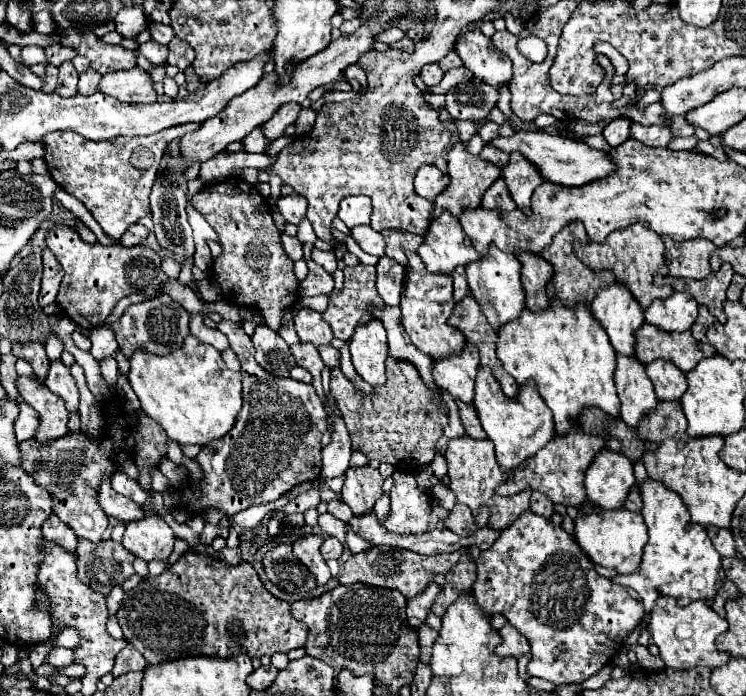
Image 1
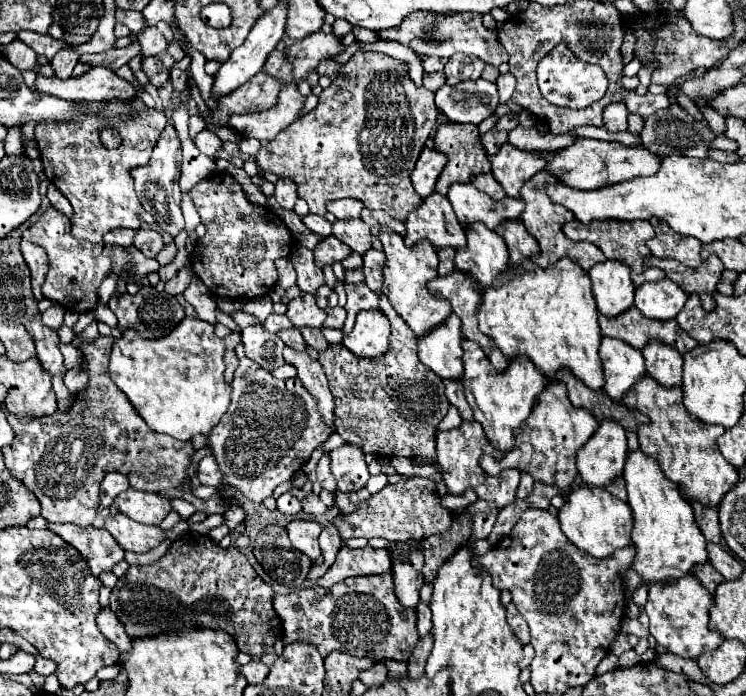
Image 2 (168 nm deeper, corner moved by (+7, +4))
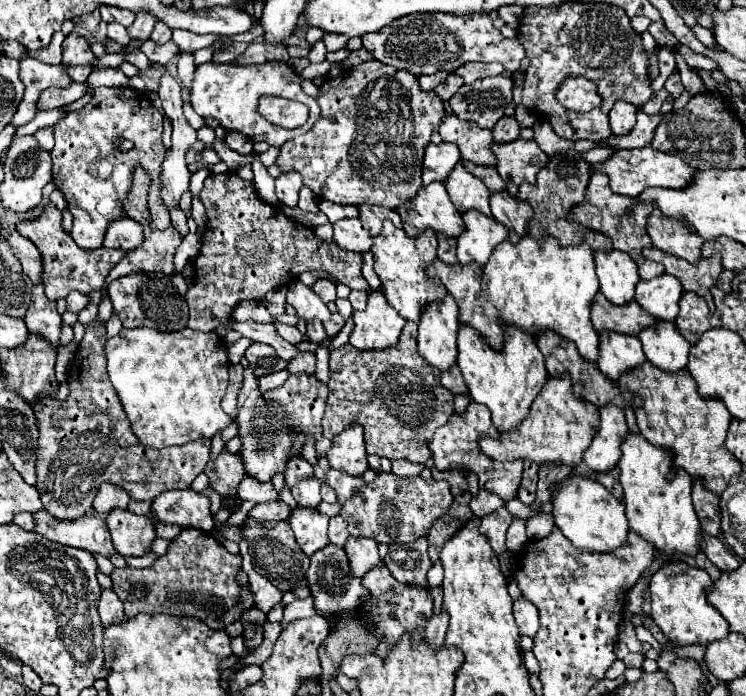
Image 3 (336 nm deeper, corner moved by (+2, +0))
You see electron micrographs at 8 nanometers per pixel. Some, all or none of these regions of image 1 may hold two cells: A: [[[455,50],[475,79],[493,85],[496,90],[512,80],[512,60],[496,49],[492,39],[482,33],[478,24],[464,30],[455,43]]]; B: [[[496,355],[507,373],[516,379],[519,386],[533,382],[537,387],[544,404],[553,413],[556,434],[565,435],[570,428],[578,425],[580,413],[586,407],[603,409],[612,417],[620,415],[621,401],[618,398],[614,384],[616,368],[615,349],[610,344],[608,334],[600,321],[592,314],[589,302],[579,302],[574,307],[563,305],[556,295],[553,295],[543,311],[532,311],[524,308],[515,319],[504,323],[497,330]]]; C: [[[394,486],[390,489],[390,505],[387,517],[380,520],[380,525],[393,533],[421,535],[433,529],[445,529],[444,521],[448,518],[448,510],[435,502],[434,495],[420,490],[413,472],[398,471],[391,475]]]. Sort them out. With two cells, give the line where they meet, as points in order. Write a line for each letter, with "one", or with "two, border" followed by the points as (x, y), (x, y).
A: one
B: one
C: one

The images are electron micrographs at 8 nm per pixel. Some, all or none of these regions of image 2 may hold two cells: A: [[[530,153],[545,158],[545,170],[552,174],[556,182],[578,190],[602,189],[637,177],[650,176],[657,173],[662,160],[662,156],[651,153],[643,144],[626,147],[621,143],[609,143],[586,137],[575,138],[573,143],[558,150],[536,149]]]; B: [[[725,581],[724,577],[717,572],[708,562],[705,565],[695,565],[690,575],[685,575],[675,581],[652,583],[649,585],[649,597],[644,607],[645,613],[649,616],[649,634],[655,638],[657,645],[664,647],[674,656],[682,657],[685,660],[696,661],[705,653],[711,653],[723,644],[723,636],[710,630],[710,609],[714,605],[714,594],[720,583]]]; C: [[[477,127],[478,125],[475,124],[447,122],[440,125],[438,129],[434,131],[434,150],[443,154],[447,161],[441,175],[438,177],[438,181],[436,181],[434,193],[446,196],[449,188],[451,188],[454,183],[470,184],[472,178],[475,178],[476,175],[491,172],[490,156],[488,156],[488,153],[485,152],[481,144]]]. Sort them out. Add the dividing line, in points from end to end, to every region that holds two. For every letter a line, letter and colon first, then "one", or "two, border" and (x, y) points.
A: one
B: two, border (691, 574), (701, 584), (712, 595)
C: one

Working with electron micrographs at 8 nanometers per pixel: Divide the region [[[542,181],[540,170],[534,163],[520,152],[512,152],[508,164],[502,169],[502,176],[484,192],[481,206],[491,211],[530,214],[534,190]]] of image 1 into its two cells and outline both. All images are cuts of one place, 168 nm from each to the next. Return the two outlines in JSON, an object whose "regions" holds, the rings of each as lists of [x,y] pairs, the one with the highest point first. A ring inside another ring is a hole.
{"regions":[[[[512,152],[509,154],[508,164],[502,169],[502,177],[517,205],[517,211],[530,214],[534,190],[543,181],[537,166],[528,161],[522,153]]],[[[502,176],[499,177],[499,179],[496,179],[496,181],[486,189],[482,196],[481,206],[483,209],[491,211],[517,211],[517,205],[512,200],[512,196],[510,195]]]]}

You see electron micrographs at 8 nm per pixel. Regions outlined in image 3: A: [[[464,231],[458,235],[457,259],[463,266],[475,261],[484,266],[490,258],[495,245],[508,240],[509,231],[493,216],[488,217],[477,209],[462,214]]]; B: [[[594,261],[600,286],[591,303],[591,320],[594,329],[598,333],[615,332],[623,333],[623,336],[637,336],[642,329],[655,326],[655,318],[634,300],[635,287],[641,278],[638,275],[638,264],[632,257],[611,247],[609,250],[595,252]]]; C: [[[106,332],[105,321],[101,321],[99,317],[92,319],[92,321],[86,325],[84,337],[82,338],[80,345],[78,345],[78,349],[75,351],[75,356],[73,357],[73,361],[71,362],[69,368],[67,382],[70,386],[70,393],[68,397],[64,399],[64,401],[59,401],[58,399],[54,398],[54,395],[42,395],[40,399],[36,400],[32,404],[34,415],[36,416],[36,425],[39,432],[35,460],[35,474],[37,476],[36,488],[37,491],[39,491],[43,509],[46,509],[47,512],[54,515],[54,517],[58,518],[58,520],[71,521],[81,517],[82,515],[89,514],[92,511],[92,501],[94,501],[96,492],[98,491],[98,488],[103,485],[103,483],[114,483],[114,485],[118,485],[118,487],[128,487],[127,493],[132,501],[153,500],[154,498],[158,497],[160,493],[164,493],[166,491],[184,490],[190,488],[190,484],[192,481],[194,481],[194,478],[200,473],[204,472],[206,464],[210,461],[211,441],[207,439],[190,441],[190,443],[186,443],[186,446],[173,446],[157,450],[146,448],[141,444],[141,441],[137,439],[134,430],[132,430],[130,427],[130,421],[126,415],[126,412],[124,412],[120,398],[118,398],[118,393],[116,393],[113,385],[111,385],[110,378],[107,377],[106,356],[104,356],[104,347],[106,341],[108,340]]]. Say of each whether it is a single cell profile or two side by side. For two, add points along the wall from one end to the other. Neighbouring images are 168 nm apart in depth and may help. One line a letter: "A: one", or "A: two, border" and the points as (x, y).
A: one
B: two, border (599, 292), (615, 304), (624, 304), (633, 300)
C: one

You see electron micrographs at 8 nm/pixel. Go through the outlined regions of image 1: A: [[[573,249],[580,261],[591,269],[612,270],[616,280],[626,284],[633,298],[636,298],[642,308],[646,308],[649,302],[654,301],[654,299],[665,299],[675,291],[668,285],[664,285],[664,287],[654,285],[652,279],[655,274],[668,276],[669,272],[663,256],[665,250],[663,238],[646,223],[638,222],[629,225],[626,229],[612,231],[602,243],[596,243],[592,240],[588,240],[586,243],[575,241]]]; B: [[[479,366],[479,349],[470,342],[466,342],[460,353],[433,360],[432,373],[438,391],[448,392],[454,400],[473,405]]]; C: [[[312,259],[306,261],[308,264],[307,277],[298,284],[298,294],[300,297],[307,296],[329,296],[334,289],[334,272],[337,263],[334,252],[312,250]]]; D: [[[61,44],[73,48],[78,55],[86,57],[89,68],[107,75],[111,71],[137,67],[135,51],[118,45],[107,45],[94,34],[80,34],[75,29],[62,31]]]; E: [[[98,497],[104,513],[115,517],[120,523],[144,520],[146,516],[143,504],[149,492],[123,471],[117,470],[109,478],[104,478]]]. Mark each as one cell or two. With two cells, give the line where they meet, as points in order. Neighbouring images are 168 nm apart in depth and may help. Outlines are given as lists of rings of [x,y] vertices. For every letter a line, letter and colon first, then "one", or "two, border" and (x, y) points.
A: one
B: one
C: two, border (311, 259), (322, 267), (332, 275)
D: one
E: two, border (110, 477), (110, 485), (117, 492), (142, 505)

